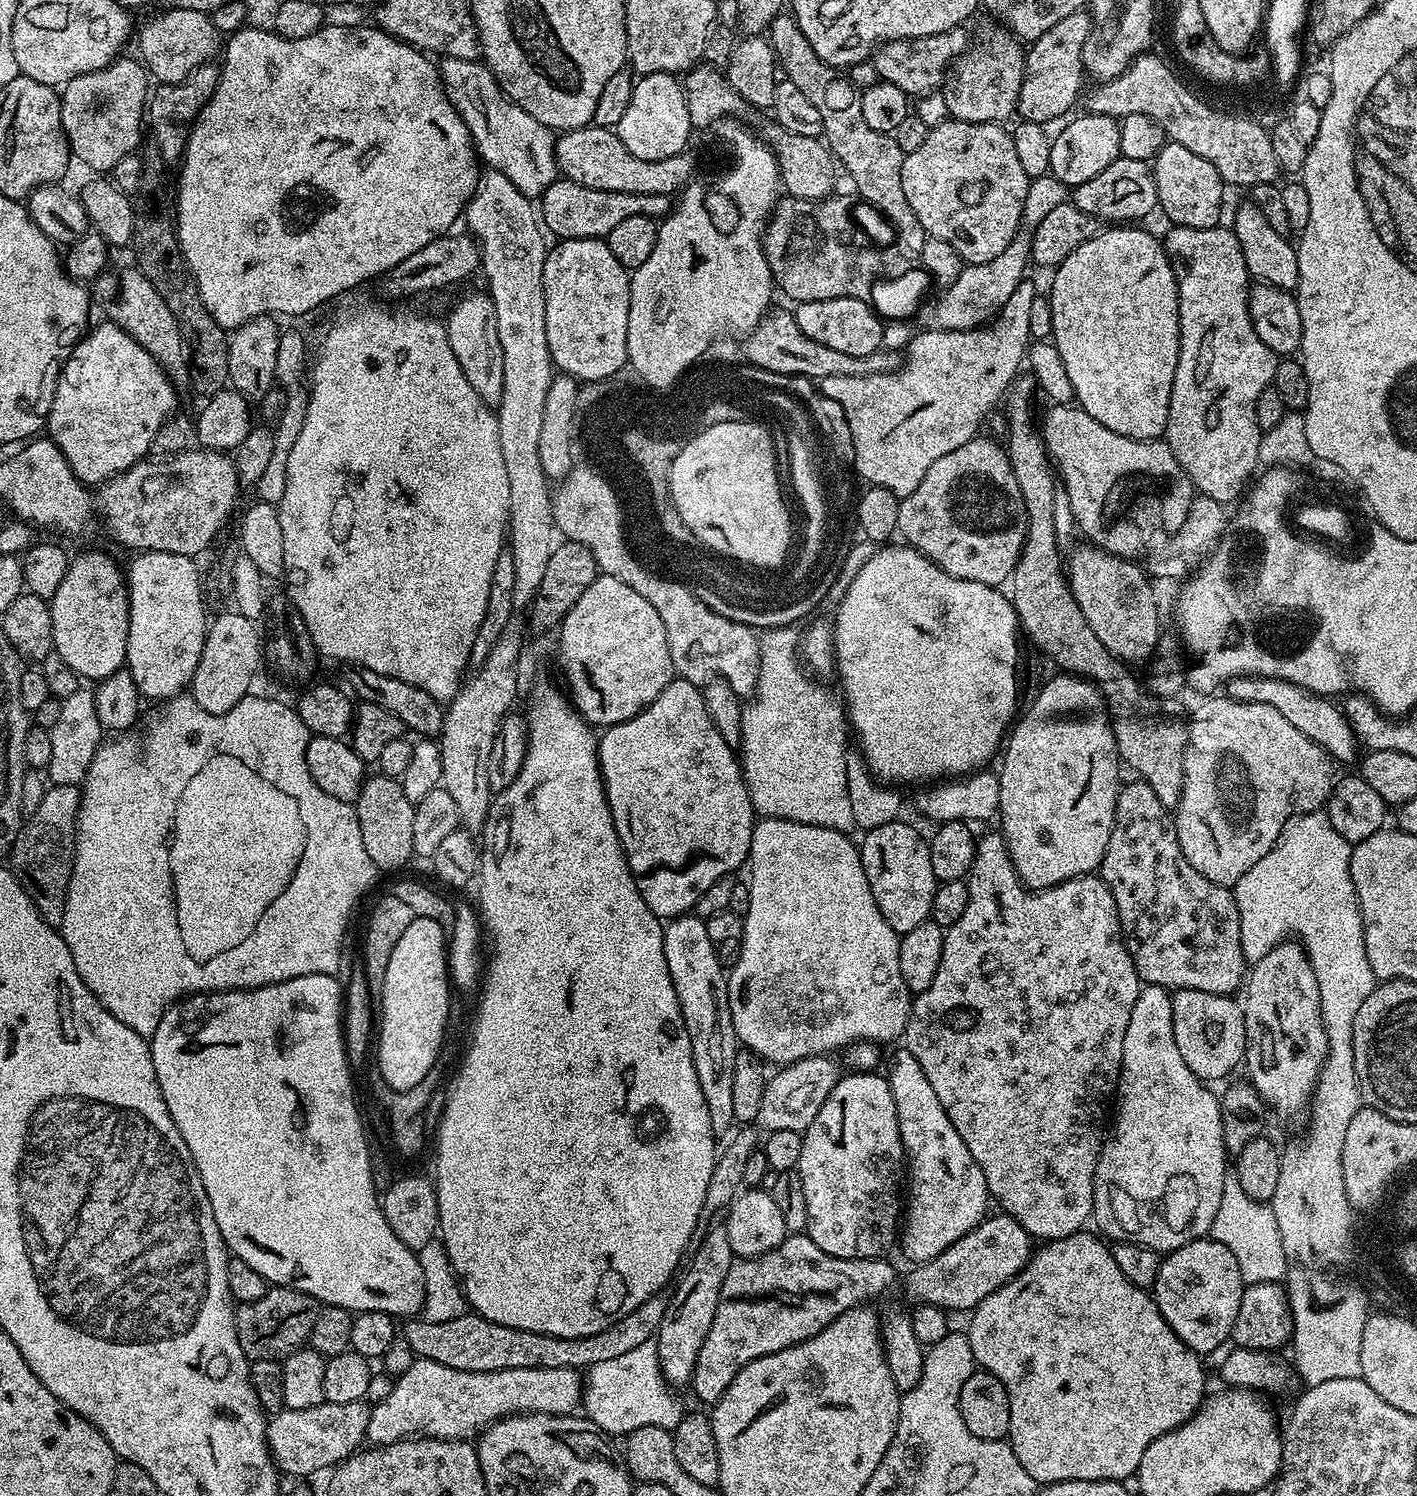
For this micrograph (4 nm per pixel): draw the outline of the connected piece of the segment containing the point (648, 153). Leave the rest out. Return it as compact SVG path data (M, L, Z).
M671 72L640 76L634 83L634 94L630 94L630 106L626 106L626 114L622 114L622 122L616 124L614 131L622 146L630 154L638 154L638 158L657 160L685 151L689 147L688 135L693 135L694 129L683 83Z

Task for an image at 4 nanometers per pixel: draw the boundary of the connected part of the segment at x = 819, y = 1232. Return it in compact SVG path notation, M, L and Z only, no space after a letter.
M875 1071L870 1072L852 1072L851 1074L841 1075L839 1082L834 1086L834 1090L826 1098L826 1102L822 1106L822 1110L818 1110L818 1118L814 1118L814 1122L810 1122L810 1126L802 1133L804 1141L802 1142L802 1158L800 1159L799 1173L802 1178L802 1194L806 1194L806 1210L808 1211L808 1226L806 1234L819 1248L826 1250L826 1254L830 1254L834 1258L846 1258L847 1260L875 1260L885 1255L884 1251L891 1246L892 1243L897 1243L898 1240L898 1225L902 1220L902 1192L900 1196L900 1183L905 1183L906 1180L906 1153L904 1150L904 1142L902 1140L902 1134L900 1133L900 1122L898 1120L898 1110L896 1109L896 1103L894 1102L894 1094L890 1090L887 1079L883 1075L876 1076Z

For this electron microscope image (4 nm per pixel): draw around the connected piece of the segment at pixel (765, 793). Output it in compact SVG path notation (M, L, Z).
M774 628L759 637L760 669L756 690L740 713L738 759L744 769L744 781L750 794L752 811L759 815L761 812L764 815L761 817L782 820L789 824L802 822L832 828L835 832L851 833L856 824L847 789L846 764L850 753L847 744L848 740L850 744L850 736L846 731L845 709L838 700L836 705L835 698L822 685L815 684L820 682L806 671L798 655L801 633L792 628Z

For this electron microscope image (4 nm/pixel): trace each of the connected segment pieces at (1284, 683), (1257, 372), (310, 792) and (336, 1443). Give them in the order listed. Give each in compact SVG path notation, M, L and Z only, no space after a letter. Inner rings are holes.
M1236 676L1227 681L1226 694L1231 700L1238 702L1258 702L1266 706L1274 706L1282 718L1287 718L1295 728L1302 730L1306 738L1310 738L1326 755L1332 757L1333 761L1348 764L1352 759L1355 761L1358 741L1355 730L1344 716L1343 707L1333 702L1329 697L1320 696L1317 692L1311 692L1308 688L1298 686L1289 680L1279 680L1269 676Z
M1172 226L1169 229L1162 236L1162 243L1164 251L1178 265L1180 353L1170 394L1166 442L1171 446L1174 458L1178 458L1182 470L1186 470L1192 480L1193 489L1201 496L1208 496L1216 499L1220 505L1228 506L1231 500L1238 499L1240 495L1241 499L1245 495L1258 468L1262 430L1256 421L1256 403L1262 390L1270 387L1274 378L1270 372L1272 352L1266 342L1258 338L1248 313L1250 277L1240 243L1231 227Z
M181 694L172 697L163 705L164 708L148 724L148 737L144 740L144 749L140 752L140 744L132 737L132 734L124 734L119 738L112 738L112 741L101 743L100 749L94 754L90 762L88 772L82 781L82 791L80 793L80 813L76 819L76 843L74 845L74 855L72 858L72 877L68 883L68 893L66 894L66 906L64 907L64 917L58 929L64 937L66 946L70 950L70 958L74 958L74 966L86 982L86 986L102 1002L118 1022L126 1022L134 1034L150 1038L154 1030L158 1030L158 1022L163 1018L164 1011L172 1007L181 998L191 996L197 992L226 992L229 990L239 990L242 988L261 988L267 984L277 984L286 982L290 978L302 978L306 974L326 974L336 976L340 968L340 943L344 940L344 931L348 928L348 919L352 916L352 907L360 900L360 895L375 882L378 876L378 869L374 862L370 862L370 854L366 854L366 845L362 843L362 830L358 826L356 810L352 804L342 802L338 798L330 798L318 782L310 774L306 766L306 746L304 733L309 731L306 726L303 728L272 728L272 716L264 716L260 712L260 702L264 698L260 694L247 694L242 697L232 709L226 710L222 714L206 713L196 704L195 698L191 694Z
M325 1402L310 1410L285 1408L283 1412L275 1413L268 1420L268 1446L277 1469L296 1476L292 1478L308 1478L311 1472L331 1469L347 1460L365 1443L369 1411L369 1405L364 1402Z

